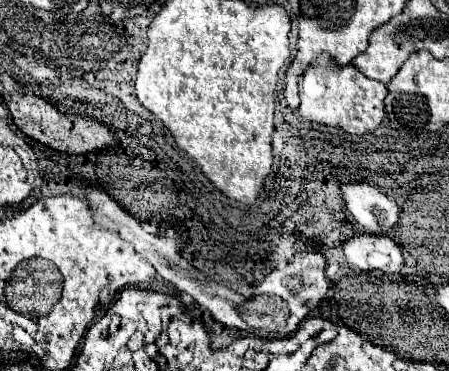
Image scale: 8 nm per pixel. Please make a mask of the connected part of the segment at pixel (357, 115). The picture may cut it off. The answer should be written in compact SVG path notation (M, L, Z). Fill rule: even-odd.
M322 54L314 60L314 64L306 70L300 80L300 116L302 118L325 125L337 127L352 135L372 134L382 118L384 118L384 98L386 86L380 82L368 80L360 74L352 64L338 70L330 56ZM354 96L354 98L352 98Z

